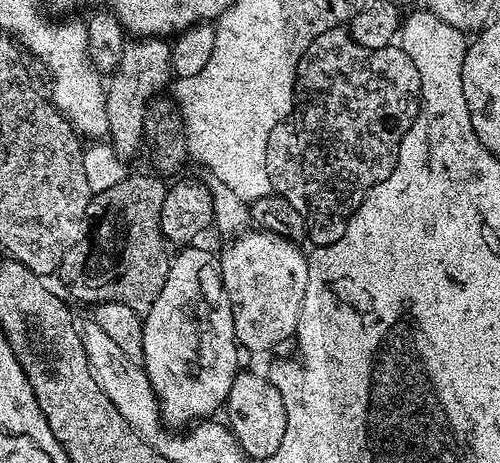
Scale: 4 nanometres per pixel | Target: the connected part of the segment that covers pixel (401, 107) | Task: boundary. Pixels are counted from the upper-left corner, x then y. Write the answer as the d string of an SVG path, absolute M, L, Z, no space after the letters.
M338 26L319 34L311 46L303 54L303 58L297 67L297 87L295 89L295 99L293 109L290 110L288 118L279 122L275 130L267 138L267 178L271 178L273 192L278 196L287 198L295 210L299 210L300 216L305 223L305 234L310 245L322 248L331 242L339 242L347 230L350 218L355 214L355 210L363 202L370 190L383 178L391 178L391 170L395 170L395 162L399 154L399 146L403 142L403 134L411 130L411 122L421 109L421 83L419 82L419 70L415 70L415 62L407 58L407 54L400 46L390 46L385 49L368 49L367 46L360 45L352 39L349 32L344 27Z

